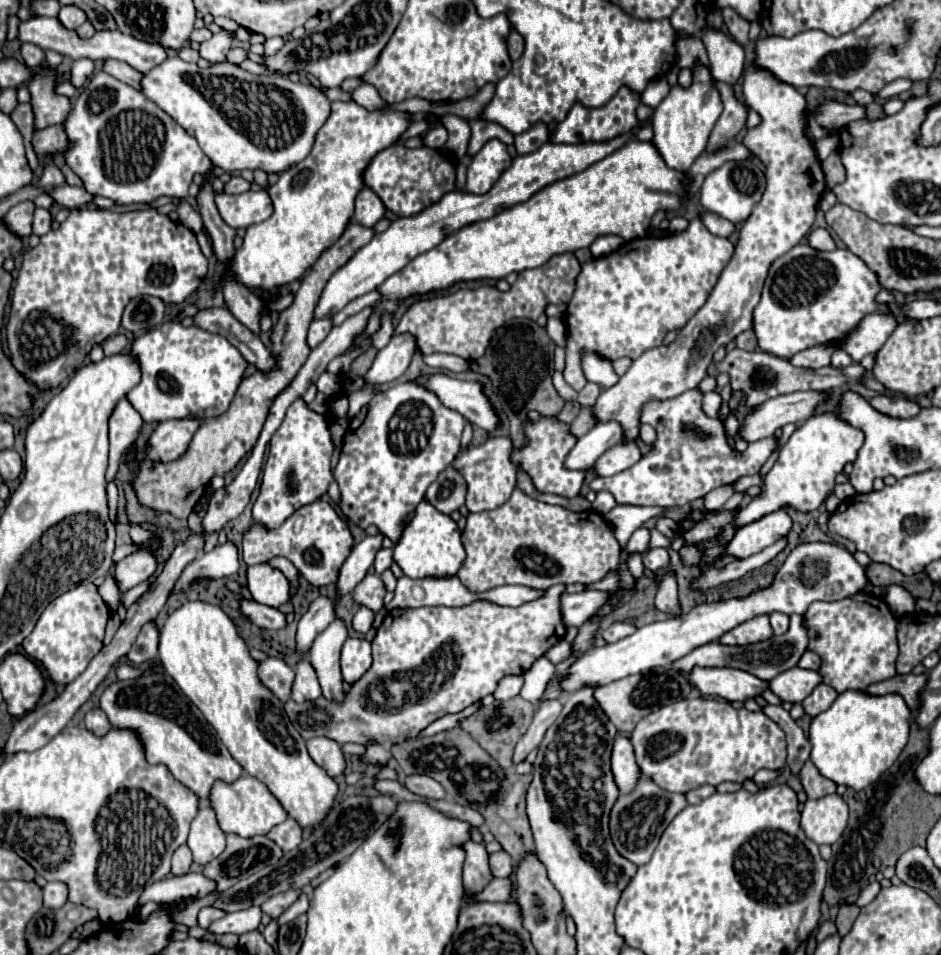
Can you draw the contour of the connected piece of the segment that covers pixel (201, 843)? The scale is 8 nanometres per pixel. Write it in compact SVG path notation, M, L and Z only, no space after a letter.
M203 806L195 820L191 822L191 832L187 846L193 852L193 862L207 864L217 858L225 848L225 832L215 820L215 812L209 806Z

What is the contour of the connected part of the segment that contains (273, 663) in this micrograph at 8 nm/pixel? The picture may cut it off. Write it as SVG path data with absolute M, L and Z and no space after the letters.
M265 658L259 662L257 668L261 684L265 684L281 702L287 702L291 698L291 684L293 684L293 670L279 658Z

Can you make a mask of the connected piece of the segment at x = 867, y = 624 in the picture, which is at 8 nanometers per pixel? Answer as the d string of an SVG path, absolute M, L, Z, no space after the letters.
M853 594L837 602L813 602L807 612L803 614L803 626L809 636L807 648L819 654L821 658L821 676L823 684L835 688L839 694L845 690L865 690L869 684L883 682L893 678L895 672L895 660L897 660L897 636L895 626L897 620L891 614L889 606L883 598L875 594Z

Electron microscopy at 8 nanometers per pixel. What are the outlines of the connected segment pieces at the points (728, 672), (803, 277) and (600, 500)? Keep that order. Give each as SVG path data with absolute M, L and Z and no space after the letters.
M693 668L687 678L707 696L721 696L727 702L745 702L761 696L769 688L767 680L761 680L749 672L735 668Z
M797 244L783 256L779 256L767 274L765 288L761 292L761 300L753 310L753 332L757 336L759 348L763 352L771 352L773 356L779 358L793 358L797 352L817 346L817 344L833 344L837 346L843 342L851 332L857 330L861 320L867 314L879 312L883 308L883 314L889 314L887 304L879 304L875 296L879 294L881 286L875 276L875 272L851 250L833 250L833 252L819 252L813 250L811 246Z
M597 492L597 498L595 498L595 502L593 502L593 508L597 510L597 512L601 512L601 514L607 514L613 506L615 506L617 502L615 502L615 498L611 496L611 492Z

